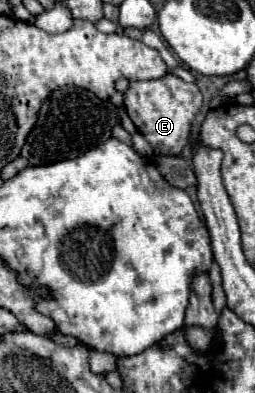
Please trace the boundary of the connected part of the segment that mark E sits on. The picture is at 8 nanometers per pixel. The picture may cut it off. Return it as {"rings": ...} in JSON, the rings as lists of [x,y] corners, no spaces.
{"rings":[[[166,74],[162,78],[146,82],[130,80],[128,90],[124,92],[124,106],[138,132],[158,154],[176,156],[188,144],[192,120],[202,106],[202,92],[196,84],[184,82],[174,74]]]}

